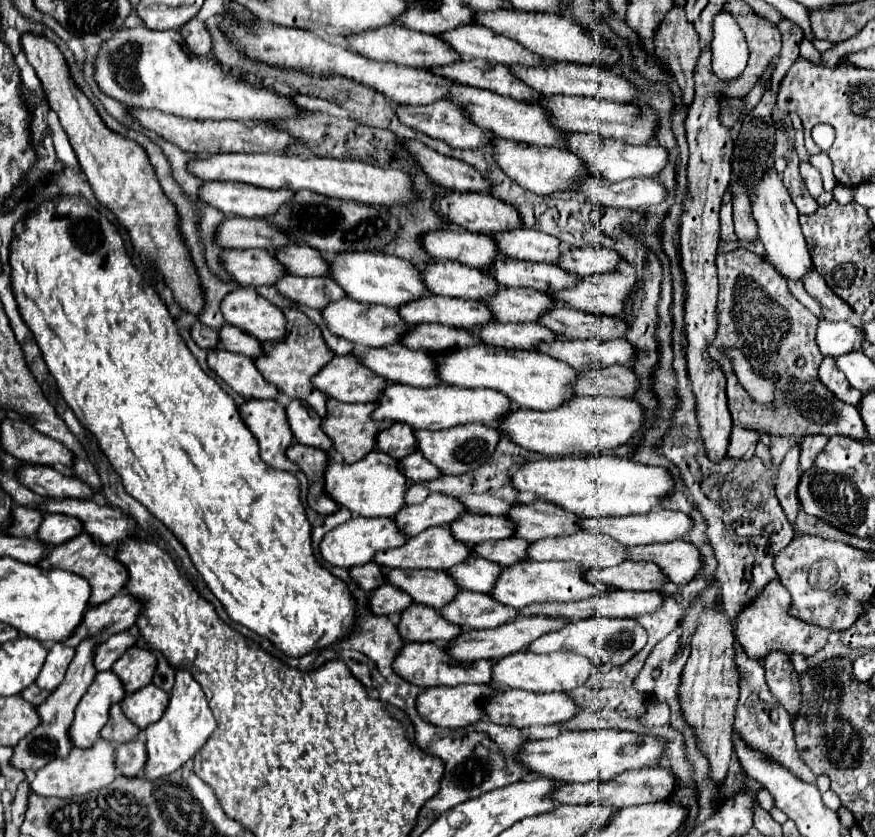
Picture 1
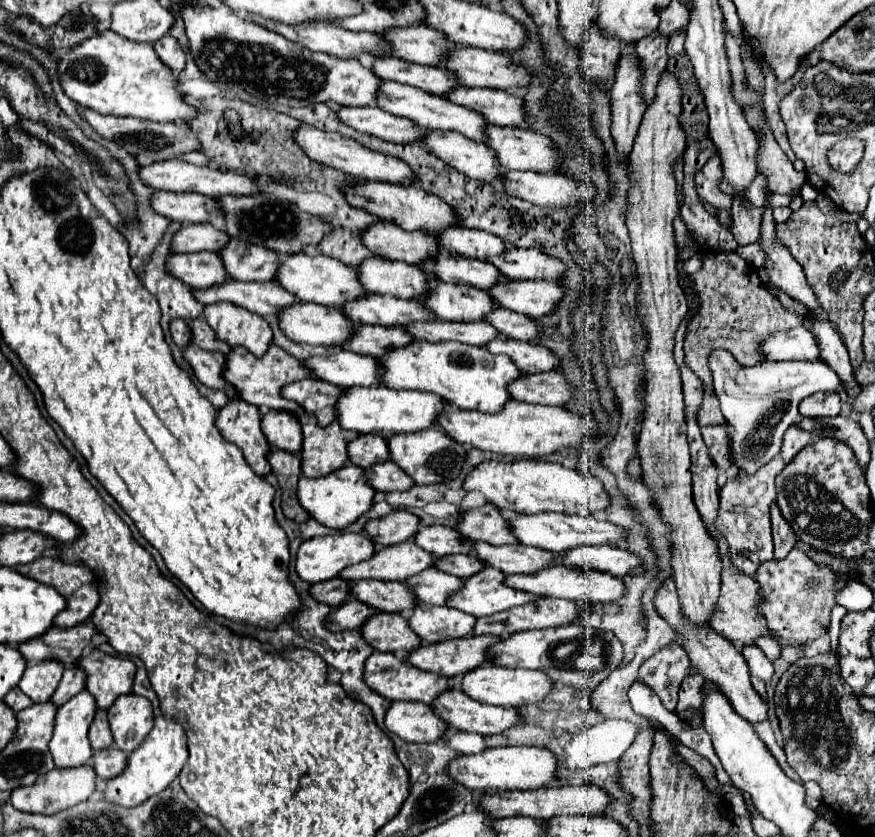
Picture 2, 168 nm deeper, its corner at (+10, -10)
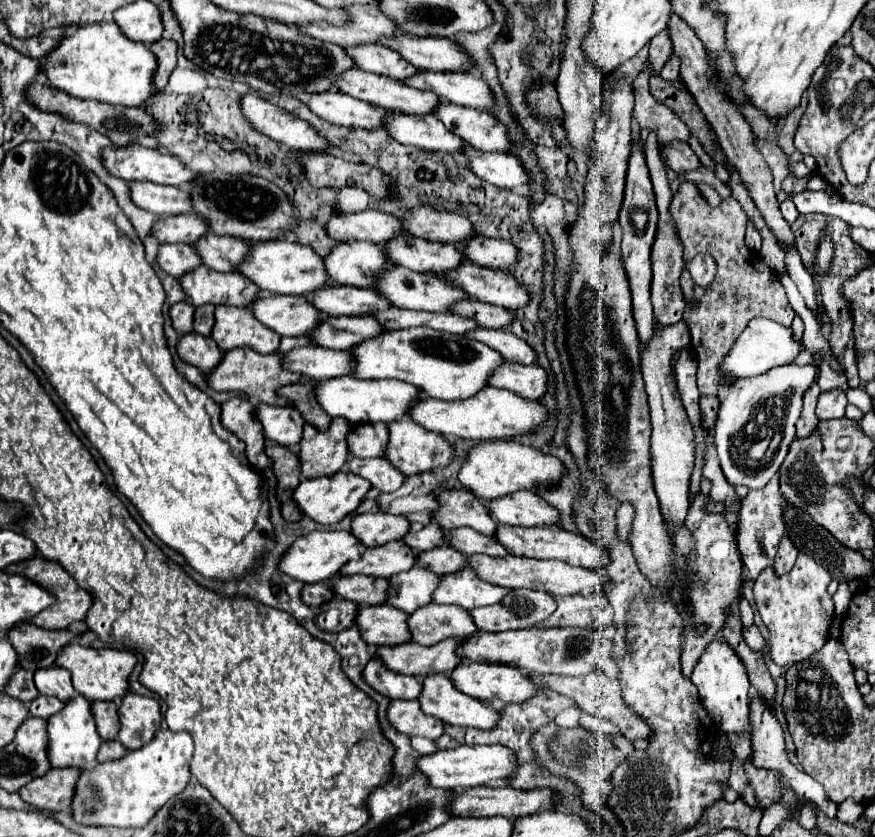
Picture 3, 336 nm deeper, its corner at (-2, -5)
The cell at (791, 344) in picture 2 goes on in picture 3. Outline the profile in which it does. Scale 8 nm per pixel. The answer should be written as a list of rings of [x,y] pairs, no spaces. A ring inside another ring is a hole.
[[[753,319],[747,325],[747,329],[739,335],[739,339],[735,341],[729,357],[725,357],[725,361],[721,363],[721,371],[725,375],[733,375],[733,377],[761,375],[761,373],[765,373],[773,367],[793,363],[803,351],[805,351],[805,347],[803,347],[801,341],[797,341],[793,337],[791,327],[785,327],[785,325],[769,321],[769,319]]]

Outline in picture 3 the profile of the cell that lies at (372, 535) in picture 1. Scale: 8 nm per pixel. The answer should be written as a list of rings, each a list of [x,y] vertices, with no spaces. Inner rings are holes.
[[[313,531],[299,537],[293,547],[281,559],[281,571],[303,583],[321,583],[335,575],[347,561],[357,561],[361,557],[361,541],[351,531]]]

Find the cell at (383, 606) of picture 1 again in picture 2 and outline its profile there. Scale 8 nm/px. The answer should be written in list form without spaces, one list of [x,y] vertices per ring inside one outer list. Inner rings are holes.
[[[349,598],[347,602],[343,602],[339,606],[339,610],[331,610],[331,618],[335,618],[337,626],[335,630],[353,630],[353,628],[361,628],[363,622],[373,614],[375,610],[371,606],[365,606],[363,602]]]

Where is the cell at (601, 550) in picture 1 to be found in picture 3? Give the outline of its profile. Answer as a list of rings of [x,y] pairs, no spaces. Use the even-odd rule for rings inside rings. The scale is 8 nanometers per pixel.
[[[455,529],[455,531],[447,531],[447,535],[451,541],[451,547],[455,547],[465,555],[475,555],[475,553],[485,553],[489,557],[511,555],[495,537],[487,537],[473,529]]]

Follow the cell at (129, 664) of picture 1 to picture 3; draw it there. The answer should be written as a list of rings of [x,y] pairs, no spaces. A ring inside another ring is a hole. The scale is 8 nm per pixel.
[[[79,643],[69,645],[65,653],[57,659],[59,667],[65,667],[71,671],[73,687],[77,693],[89,697],[89,701],[113,701],[117,697],[125,697],[129,691],[129,675],[137,663],[137,657],[131,651],[119,651],[119,649],[93,649],[93,647],[81,647]]]

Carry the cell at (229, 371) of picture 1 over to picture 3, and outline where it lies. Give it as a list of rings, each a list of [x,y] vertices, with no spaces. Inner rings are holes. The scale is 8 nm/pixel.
[[[189,333],[189,335],[181,337],[177,351],[183,361],[199,367],[205,373],[215,369],[223,359],[223,351],[219,349],[219,345],[213,339],[201,337],[197,333]]]

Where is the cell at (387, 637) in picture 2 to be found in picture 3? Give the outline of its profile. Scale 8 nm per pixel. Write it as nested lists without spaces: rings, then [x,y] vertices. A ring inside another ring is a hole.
[[[375,605],[361,607],[357,615],[357,627],[361,629],[361,637],[369,645],[403,645],[411,639],[411,629],[407,625],[409,615],[391,605]]]

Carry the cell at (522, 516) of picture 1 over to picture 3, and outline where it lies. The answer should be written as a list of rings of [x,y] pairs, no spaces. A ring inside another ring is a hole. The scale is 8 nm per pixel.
[[[453,489],[437,493],[437,501],[439,511],[435,513],[435,521],[443,529],[471,527],[491,537],[493,533],[497,533],[499,523],[493,521],[489,509],[473,493],[469,493],[469,489]]]

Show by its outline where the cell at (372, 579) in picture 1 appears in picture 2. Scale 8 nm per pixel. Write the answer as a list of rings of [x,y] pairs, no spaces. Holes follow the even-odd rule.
[[[333,578],[329,582],[317,582],[309,588],[309,594],[321,604],[337,608],[349,594],[349,582],[341,578]]]

